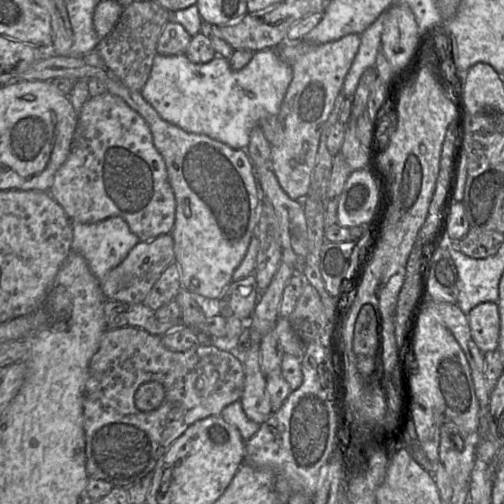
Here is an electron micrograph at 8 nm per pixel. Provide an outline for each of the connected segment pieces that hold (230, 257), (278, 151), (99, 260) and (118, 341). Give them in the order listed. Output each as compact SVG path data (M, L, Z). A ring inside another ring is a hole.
M92 51L85 56L52 56L34 62L17 81L49 81L60 77L75 80L99 79L107 91L121 98L147 122L153 143L163 157L168 180L175 196L175 221L171 231L174 241L175 262L181 273L182 287L195 295L218 301L232 282L232 275L244 259L261 216L261 191L255 168L246 150L236 150L206 135L190 133L160 117L144 99L141 92L128 88L104 63L101 56Z
M352 33L322 44L306 39L295 42L285 40L275 48L291 66L292 80L278 114L283 126L283 141L281 145L272 146L272 169L282 189L302 206L316 166L323 125L329 118L359 46L360 34Z
M113 216L96 223L72 221L72 231L71 250L86 259L91 272L99 280L119 265L130 250L140 242L139 237L130 230L126 221L119 216Z
M129 326L107 330L89 363L83 396L86 471L89 478L105 480L113 487L127 490L138 484L153 473L169 447L189 426L207 417L220 415L227 406L240 401L244 381L244 366L240 355L213 345L199 345L186 352L175 352L163 345L161 336L152 335L141 328ZM199 378L204 381L204 389L201 391L195 386ZM152 381L164 387L165 397L156 409L141 411L135 405L135 393L142 384Z

